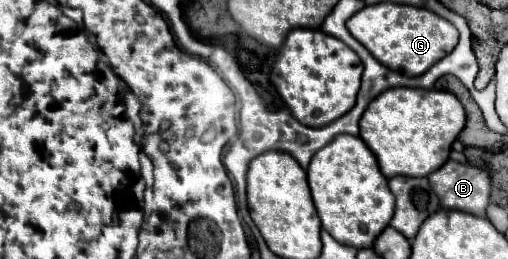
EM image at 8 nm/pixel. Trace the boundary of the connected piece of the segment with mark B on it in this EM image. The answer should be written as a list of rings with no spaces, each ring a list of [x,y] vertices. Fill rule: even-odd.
[[[448,160],[442,168],[432,172],[428,180],[442,208],[484,216],[490,204],[490,174],[486,170]]]

